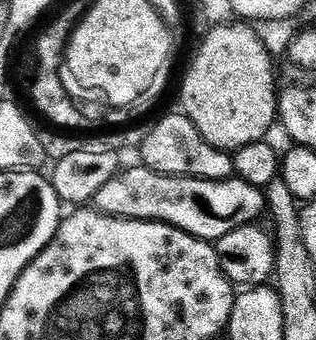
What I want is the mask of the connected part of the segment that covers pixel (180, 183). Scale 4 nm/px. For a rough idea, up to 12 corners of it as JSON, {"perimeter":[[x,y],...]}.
{"perimeter":[[116,174],[94,206],[210,240],[215,206],[239,215],[256,188],[242,181]]}

